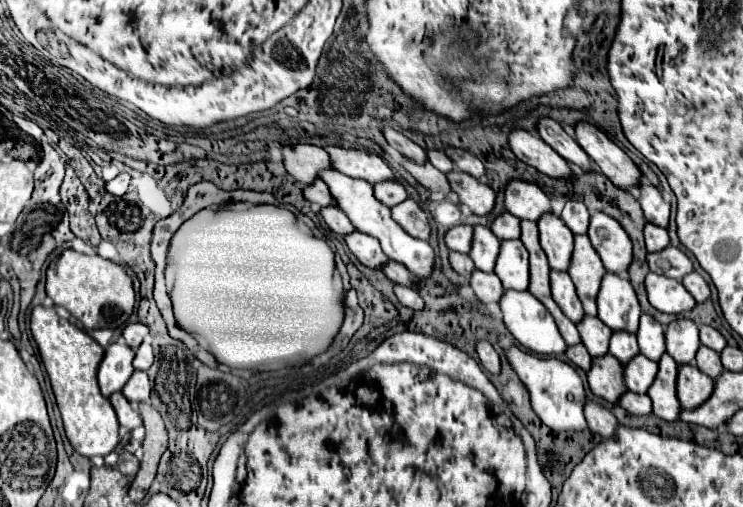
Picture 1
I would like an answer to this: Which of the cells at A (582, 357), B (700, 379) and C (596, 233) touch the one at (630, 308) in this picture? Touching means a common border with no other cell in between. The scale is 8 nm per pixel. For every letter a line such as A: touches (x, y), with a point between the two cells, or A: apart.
A: apart
B: apart
C: touches (616, 273)

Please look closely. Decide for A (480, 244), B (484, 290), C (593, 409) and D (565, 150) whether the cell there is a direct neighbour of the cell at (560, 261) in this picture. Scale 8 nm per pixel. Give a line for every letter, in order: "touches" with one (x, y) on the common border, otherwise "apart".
A: apart
B: apart
C: apart
D: apart

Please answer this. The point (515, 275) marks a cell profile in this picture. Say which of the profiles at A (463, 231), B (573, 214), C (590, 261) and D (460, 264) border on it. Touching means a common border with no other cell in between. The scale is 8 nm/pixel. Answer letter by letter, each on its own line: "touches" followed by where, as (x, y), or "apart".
A: apart
B: apart
C: apart
D: apart

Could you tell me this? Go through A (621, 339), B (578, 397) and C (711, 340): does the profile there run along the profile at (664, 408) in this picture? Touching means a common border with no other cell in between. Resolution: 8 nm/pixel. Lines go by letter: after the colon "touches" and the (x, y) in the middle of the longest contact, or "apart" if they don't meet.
A: apart
B: apart
C: apart

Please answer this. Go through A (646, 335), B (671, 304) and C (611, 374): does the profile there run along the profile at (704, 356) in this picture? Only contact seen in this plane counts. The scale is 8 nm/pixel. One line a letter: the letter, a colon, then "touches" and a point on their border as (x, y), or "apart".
A: apart
B: apart
C: apart

